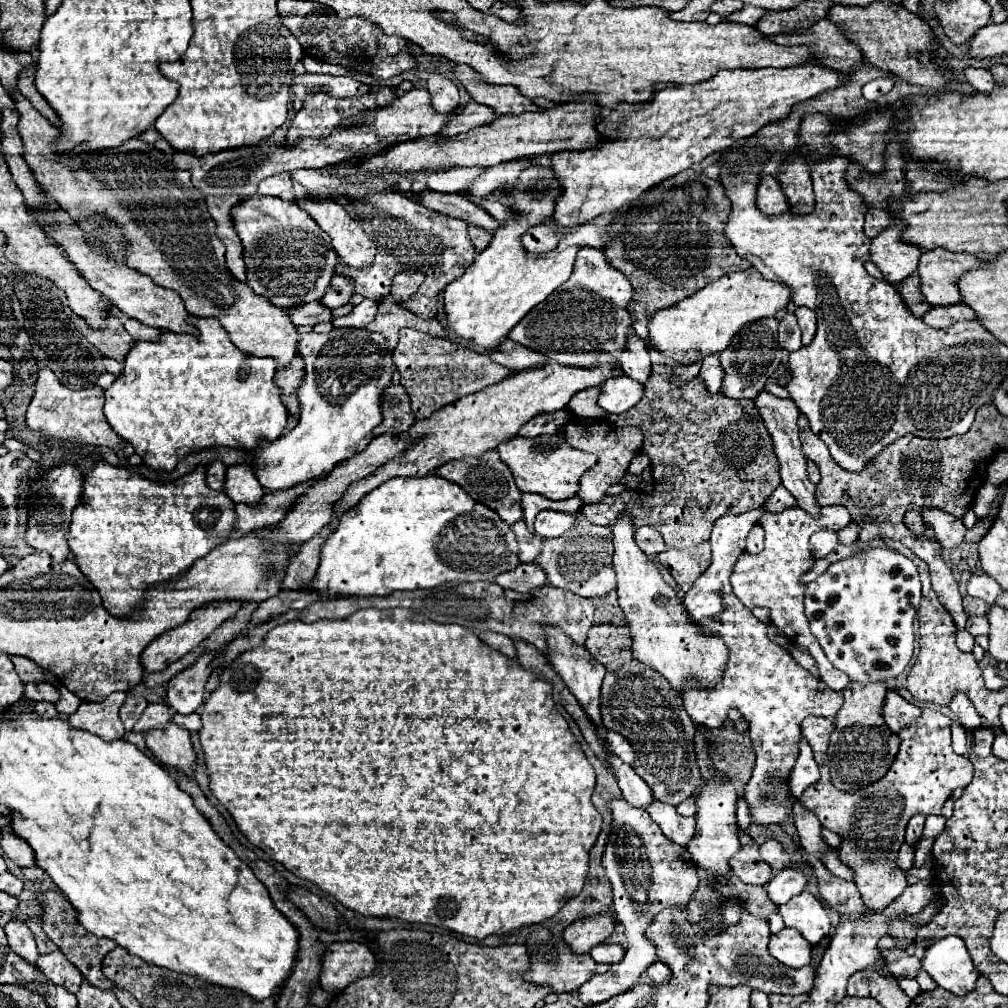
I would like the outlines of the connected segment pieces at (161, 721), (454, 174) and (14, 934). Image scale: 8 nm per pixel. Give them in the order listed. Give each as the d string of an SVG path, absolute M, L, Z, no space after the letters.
M148 703L144 713L140 715L138 723L134 725L136 733L146 733L156 727L164 727L170 721L170 711L166 703Z
M452 167L428 173L426 185L438 193L460 193L464 185L482 173L480 167Z
M8 921L4 925L4 931L6 931L6 937L8 937L8 943L10 943L10 949L14 953L18 953L22 959L26 959L28 963L36 963L38 959L38 949L36 949L36 943L34 943L34 935L32 931L28 929L28 925L24 921Z

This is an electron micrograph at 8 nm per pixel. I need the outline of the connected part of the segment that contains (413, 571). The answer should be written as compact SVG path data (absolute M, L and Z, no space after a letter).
M426 475L426 477L394 477L390 481L386 481L384 485L376 487L374 491L370 491L354 509L348 509L340 519L338 519L338 527L332 531L332 535L324 541L322 551L320 551L320 565L318 571L314 575L314 579L310 583L304 585L304 589L308 591L318 591L318 593L326 593L330 597L370 597L370 595L390 595L394 591L414 591L420 587L436 587L442 581L492 581L496 575L500 575L502 571L510 571L514 569L520 561L518 561L518 543L514 539L514 533L510 531L510 525L504 523L502 519L498 519L498 515L490 509L486 509L486 505L476 503L470 499L470 495L466 495L466 491L462 491L462 487L458 487L456 483L450 483L438 475Z

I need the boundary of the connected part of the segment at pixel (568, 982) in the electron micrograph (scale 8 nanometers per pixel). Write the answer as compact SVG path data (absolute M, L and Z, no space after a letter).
M532 925L528 929L530 933L526 937L526 947L528 947L528 957L530 957L530 967L522 975L524 981L534 983L534 985L548 985L554 993L568 993L568 991L576 991L582 983L592 979L596 973L608 971L608 965L598 965L588 953L582 953L582 955L574 953L564 943L562 935L554 935L550 929L542 925Z

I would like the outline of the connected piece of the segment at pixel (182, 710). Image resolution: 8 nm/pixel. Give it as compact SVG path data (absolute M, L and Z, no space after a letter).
M222 649L200 655L194 665L180 671L168 683L168 703L176 711L172 721L188 731L198 731L202 727L200 715L194 713L204 701L204 685L212 673L210 665L220 655Z

